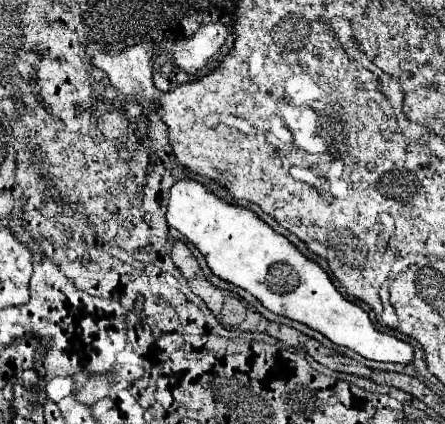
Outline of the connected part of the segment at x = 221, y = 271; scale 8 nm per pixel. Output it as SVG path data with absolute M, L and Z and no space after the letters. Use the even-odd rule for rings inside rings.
M178 180L170 188L166 218L172 228L184 234L204 254L210 270L218 278L248 290L270 312L298 320L334 344L346 346L364 358L378 362L412 362L412 346L408 342L376 332L368 314L336 290L318 262L306 258L288 238L274 232L250 208L228 204L196 180Z

